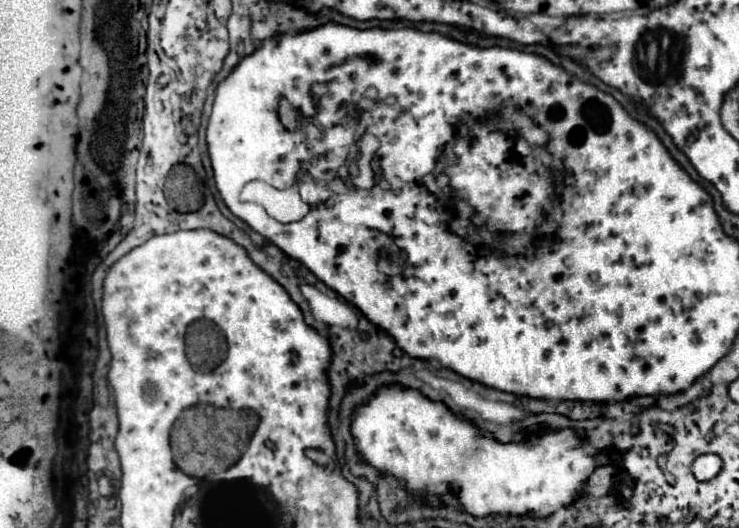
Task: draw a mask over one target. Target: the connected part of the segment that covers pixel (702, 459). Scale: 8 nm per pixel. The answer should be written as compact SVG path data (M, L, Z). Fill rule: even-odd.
M699 455L693 463L693 475L699 481L709 481L713 479L723 467L723 461L719 455Z

